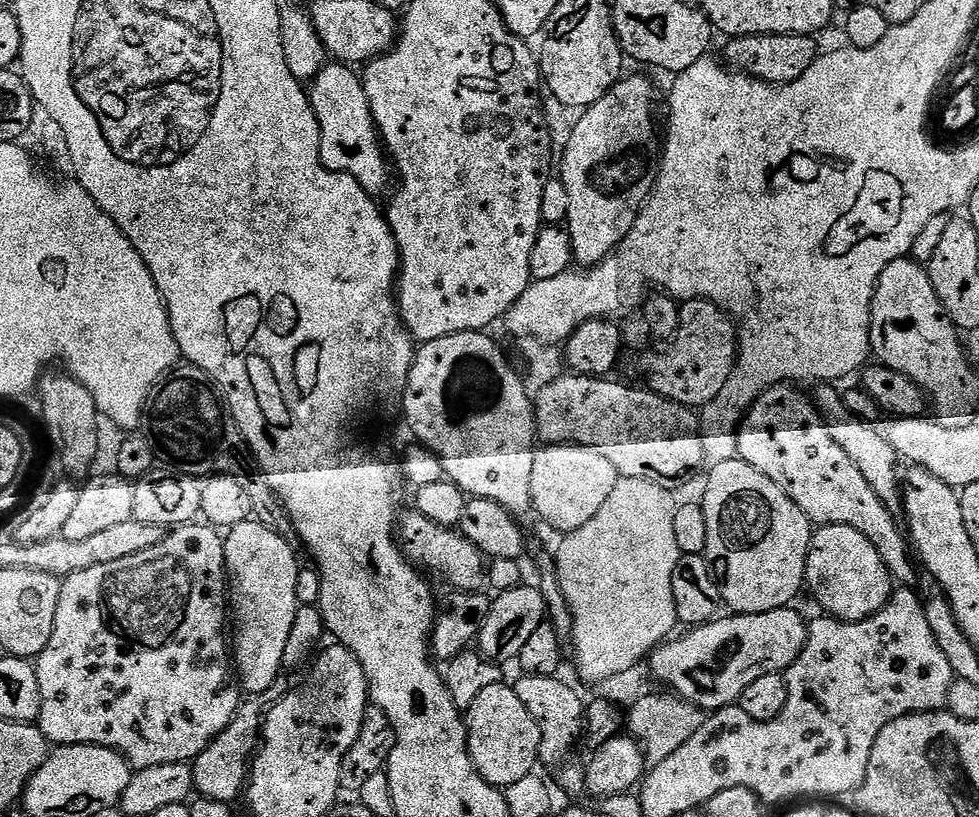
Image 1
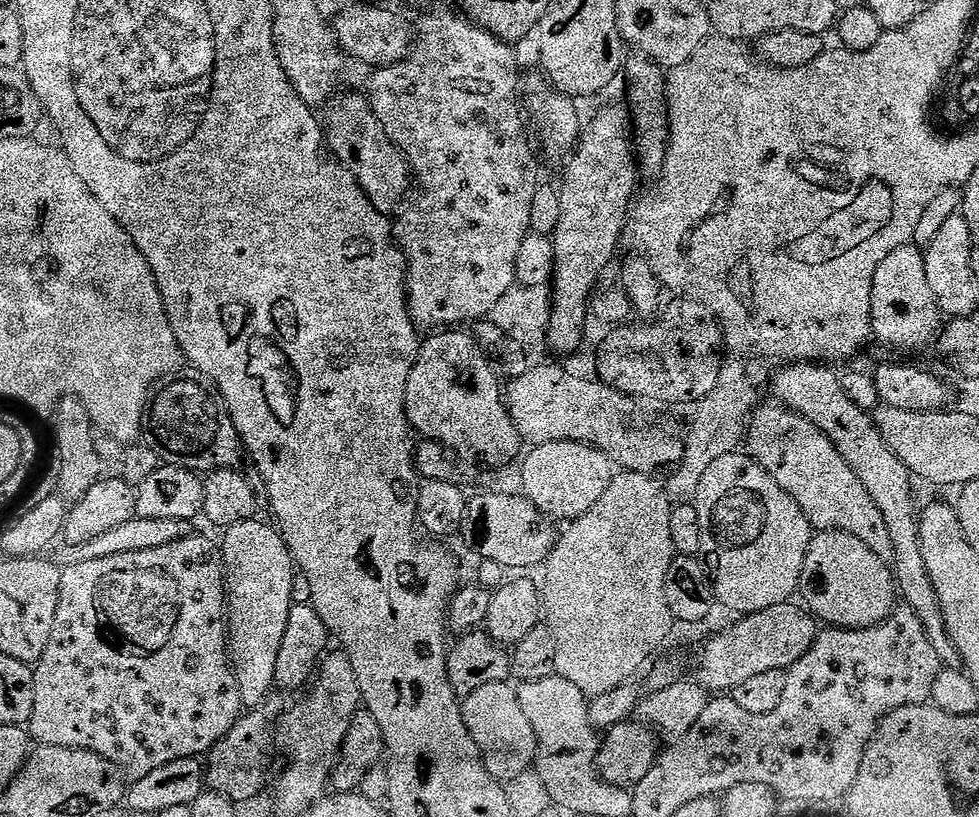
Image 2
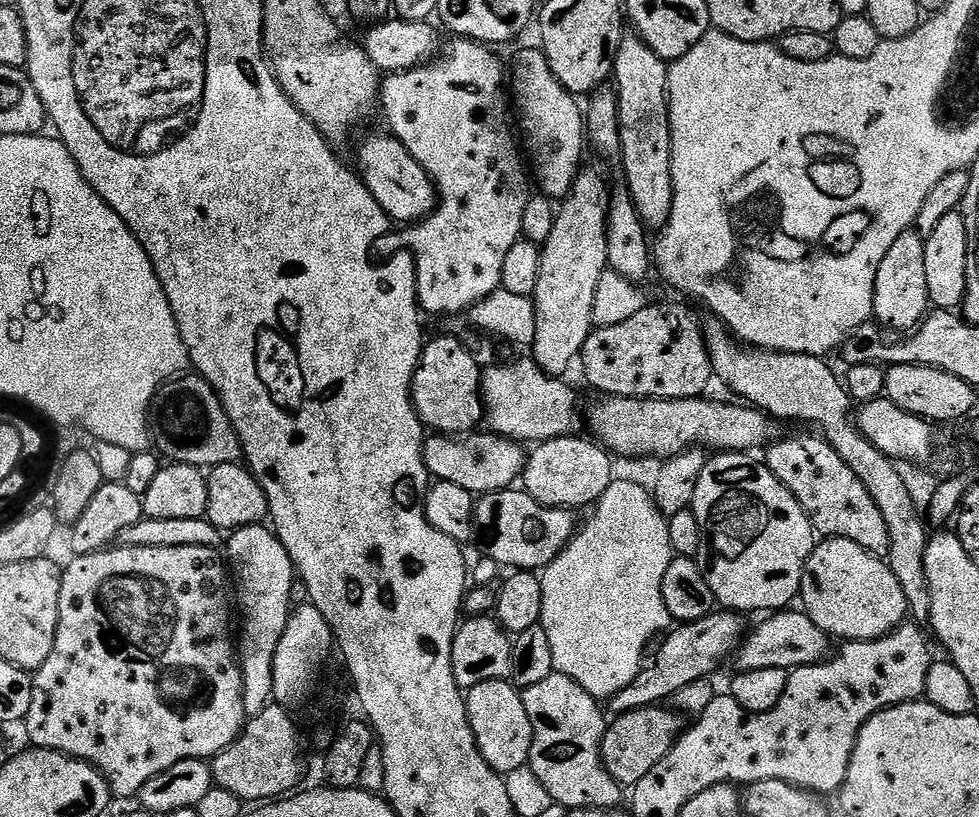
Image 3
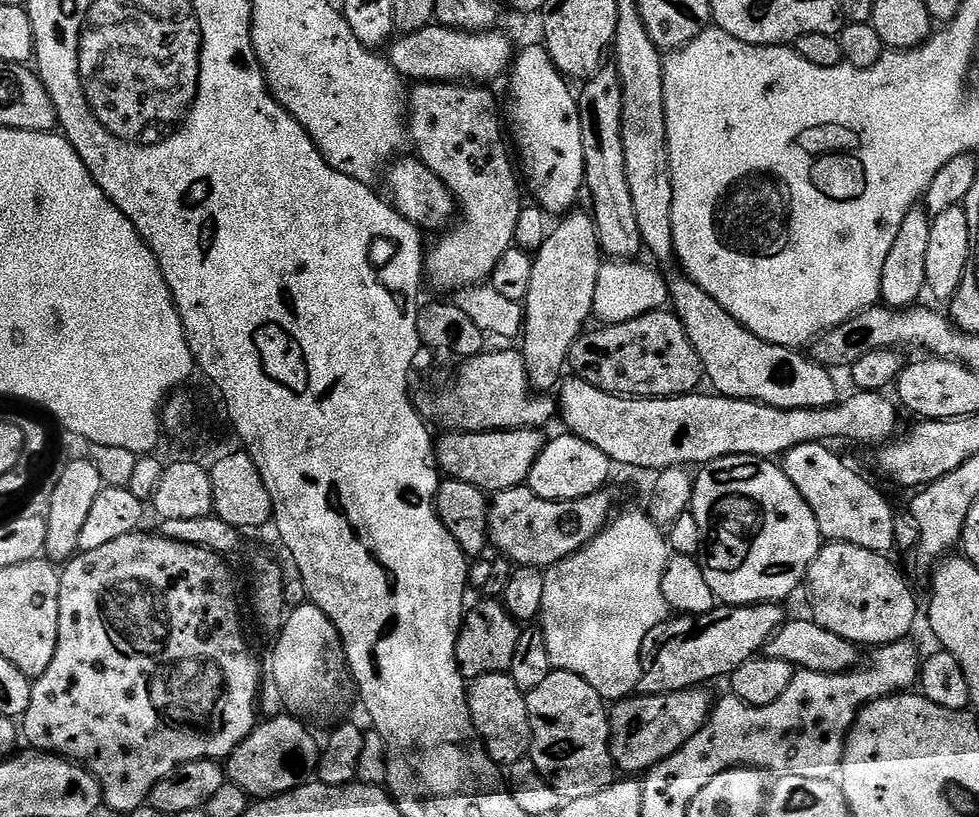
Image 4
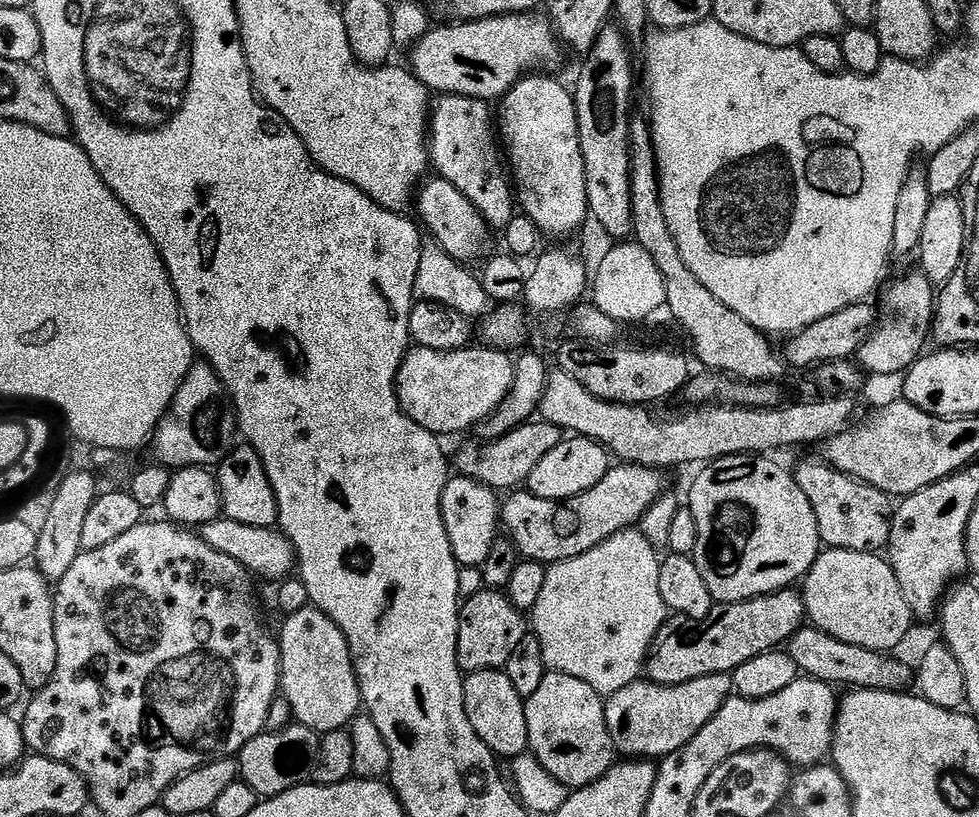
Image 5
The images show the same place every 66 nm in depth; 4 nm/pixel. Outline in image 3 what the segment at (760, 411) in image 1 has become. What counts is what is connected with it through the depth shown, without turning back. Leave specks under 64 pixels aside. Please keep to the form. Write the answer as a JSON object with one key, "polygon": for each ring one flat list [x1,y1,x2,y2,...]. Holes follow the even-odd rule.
{"polygon":[[819,435,816,436,792,436,789,440,777,439,767,449,769,452,766,463,769,470,778,477,782,486,786,486,786,490,790,490,790,494,794,494,794,498,798,498,802,510,810,518,813,529,821,537,846,538,850,542,858,542,858,546,862,546,873,556,887,557,890,534,886,534,886,522,882,519,882,510,874,506,874,498,870,498,866,486,862,486,858,474,850,470,847,462,828,445,827,440]]}

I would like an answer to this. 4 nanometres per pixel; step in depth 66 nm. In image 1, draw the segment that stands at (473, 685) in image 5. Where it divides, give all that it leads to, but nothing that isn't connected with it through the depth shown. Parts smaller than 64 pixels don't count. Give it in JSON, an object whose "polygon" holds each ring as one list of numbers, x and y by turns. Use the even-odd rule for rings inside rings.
{"polygon":[[501,682,486,686,466,710,468,749,478,774,501,790,514,786,514,782,533,775,540,759,540,731,530,710,518,698,515,687]]}

